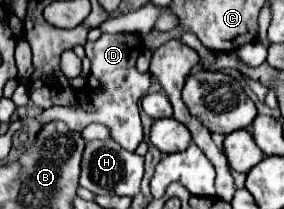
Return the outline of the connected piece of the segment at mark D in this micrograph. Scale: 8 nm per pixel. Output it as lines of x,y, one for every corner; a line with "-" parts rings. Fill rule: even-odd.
120,32
120,34
102,34
96,42
88,42
86,56
90,58
91,72
88,76
88,92
90,92
90,104
92,112
86,112
82,106
50,106
42,112
40,120
42,124
60,120
70,130
82,132
84,126
90,122
100,122
108,126
112,136
122,144
126,150
136,150
136,146
142,142
142,122
140,122
140,98
150,88
150,72
140,72
134,64
142,52
142,38
140,34

